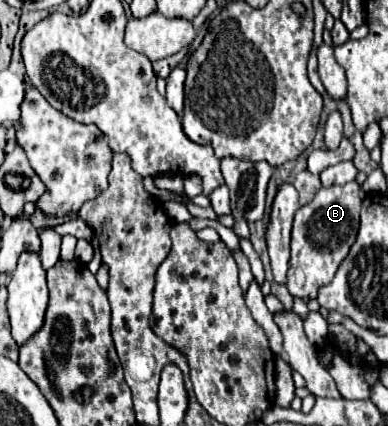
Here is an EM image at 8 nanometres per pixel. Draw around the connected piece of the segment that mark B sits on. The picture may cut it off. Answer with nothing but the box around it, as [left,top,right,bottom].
[287,181,365,299]

